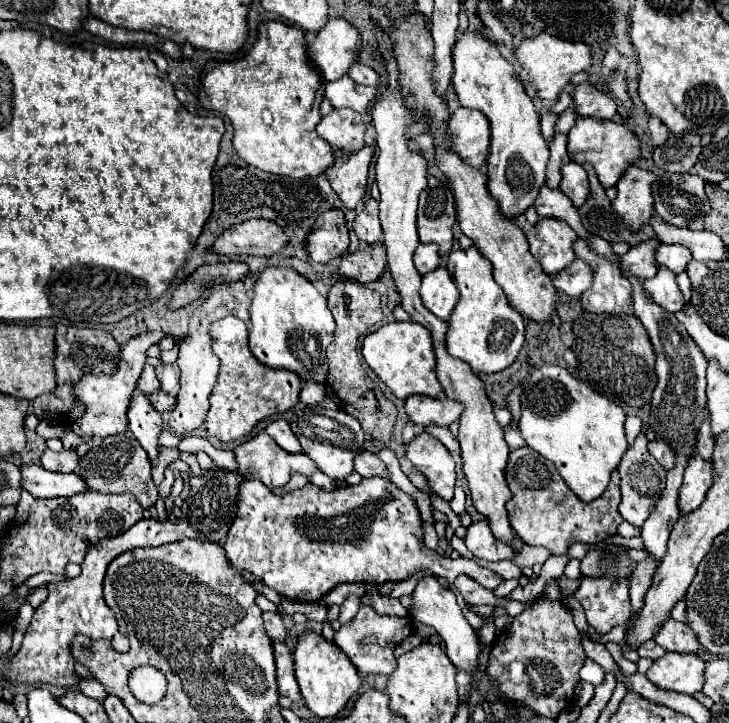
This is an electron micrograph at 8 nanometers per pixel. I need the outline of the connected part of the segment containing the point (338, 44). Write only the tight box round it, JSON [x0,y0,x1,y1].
[310,16,360,82]

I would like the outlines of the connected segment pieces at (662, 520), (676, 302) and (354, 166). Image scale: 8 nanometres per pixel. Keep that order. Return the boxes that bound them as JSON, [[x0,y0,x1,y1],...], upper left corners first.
[[640,460,688,562],[642,266,682,312],[326,146,374,208]]

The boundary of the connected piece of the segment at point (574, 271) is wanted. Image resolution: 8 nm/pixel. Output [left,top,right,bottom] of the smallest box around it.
[552,258,592,298]

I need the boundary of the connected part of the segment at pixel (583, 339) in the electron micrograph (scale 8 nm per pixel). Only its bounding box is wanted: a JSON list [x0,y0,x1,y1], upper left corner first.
[572,312,654,408]

